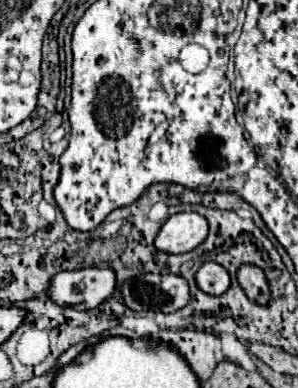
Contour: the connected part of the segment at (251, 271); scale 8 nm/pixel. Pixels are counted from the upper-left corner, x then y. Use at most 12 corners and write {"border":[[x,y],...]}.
{"border":[[241,266],[237,276],[247,298],[267,306],[271,300],[265,272]]}

